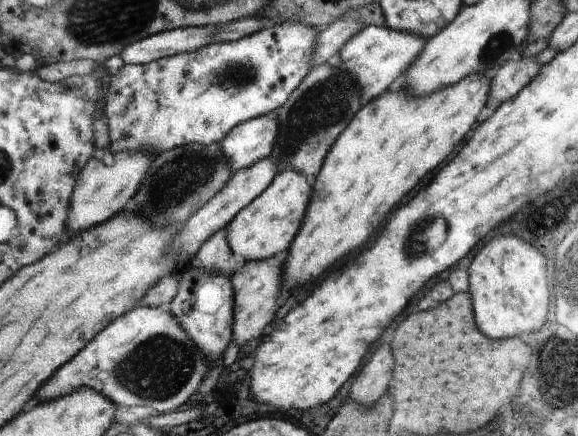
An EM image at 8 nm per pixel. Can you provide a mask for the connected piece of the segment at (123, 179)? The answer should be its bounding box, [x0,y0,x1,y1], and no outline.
[69,148,149,232]

